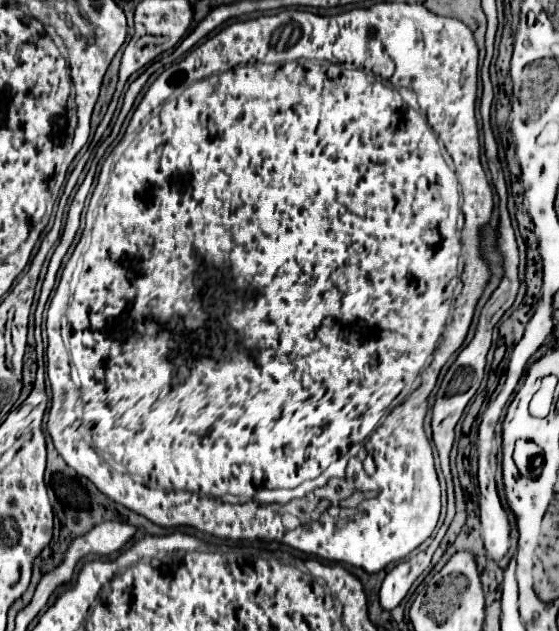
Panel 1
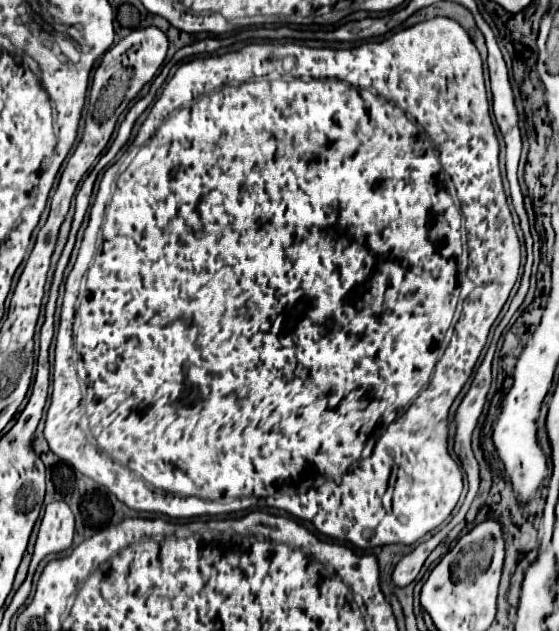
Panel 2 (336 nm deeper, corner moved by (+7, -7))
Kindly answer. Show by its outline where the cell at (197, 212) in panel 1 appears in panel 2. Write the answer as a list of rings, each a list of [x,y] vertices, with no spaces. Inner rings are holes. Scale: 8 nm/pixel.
[[[430,18],[392,34],[384,42],[366,42],[354,48],[308,48],[292,42],[280,44],[276,40],[248,44],[238,52],[222,56],[184,62],[166,82],[162,96],[130,142],[122,162],[104,170],[95,202],[89,209],[89,222],[79,251],[64,282],[61,320],[55,338],[53,390],[44,426],[44,438],[56,456],[62,452],[62,456],[58,456],[61,461],[108,488],[120,502],[136,512],[154,512],[168,518],[196,518],[266,506],[284,510],[298,520],[308,520],[320,534],[350,542],[360,550],[386,544],[416,544],[450,516],[462,492],[462,472],[446,450],[448,410],[472,374],[490,326],[506,304],[520,268],[520,242],[502,188],[498,140],[488,114],[482,60],[458,22],[450,18]],[[272,72],[278,72],[278,76],[286,72],[296,78],[308,76],[310,80],[272,80],[268,78]],[[462,224],[468,224],[470,266],[467,278],[474,282],[474,290],[463,302],[460,320],[444,352],[442,342],[460,296],[436,296],[436,252],[438,260],[454,264],[454,272],[458,272],[456,258],[462,254],[463,247],[467,247],[467,233]],[[85,275],[88,294],[84,300],[79,300],[81,279]],[[378,428],[386,430],[376,440],[371,456],[350,470],[352,464],[360,460],[366,440]],[[90,434],[96,444],[92,444]],[[394,466],[398,468],[398,478],[392,510],[386,512],[381,499]],[[334,478],[342,478],[342,482],[338,485]],[[322,480],[326,481],[316,488],[314,484]],[[286,486],[310,488],[302,488],[308,491],[298,493],[302,490],[290,490]],[[342,520],[346,520],[344,528]]]

